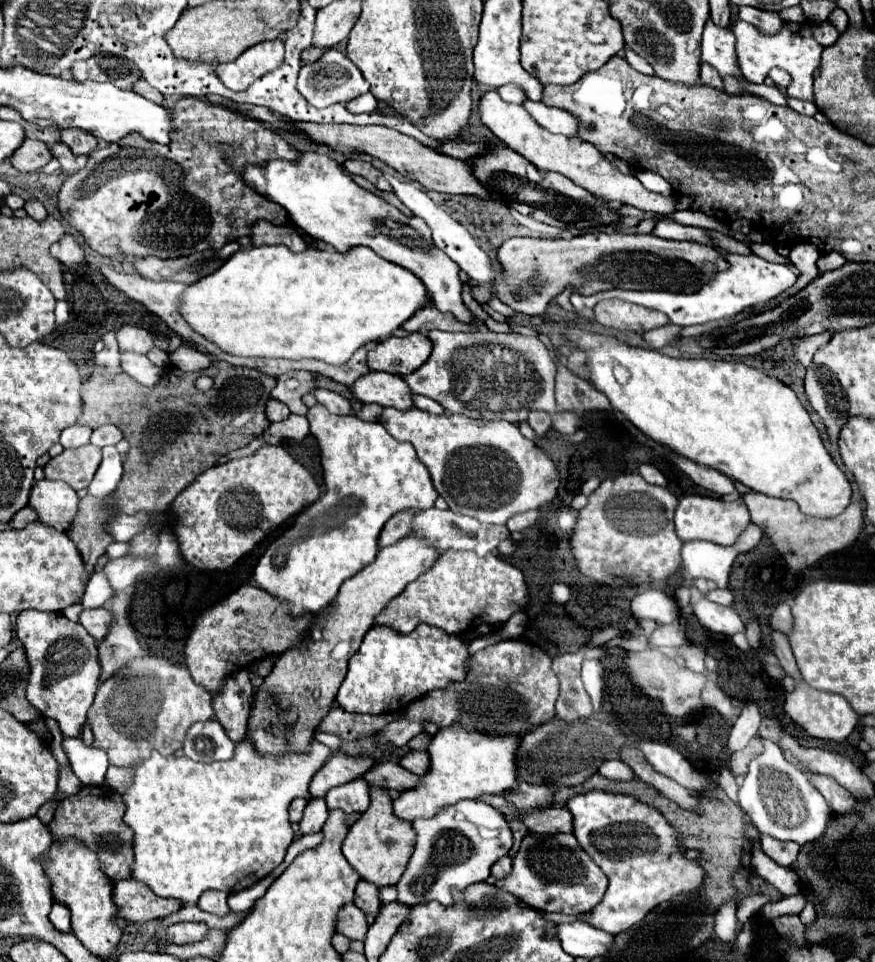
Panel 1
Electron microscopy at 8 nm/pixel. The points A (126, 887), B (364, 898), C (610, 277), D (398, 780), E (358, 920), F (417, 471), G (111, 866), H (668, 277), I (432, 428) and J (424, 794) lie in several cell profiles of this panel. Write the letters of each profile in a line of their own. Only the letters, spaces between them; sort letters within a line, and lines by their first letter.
A
B
C H
D
E
F
G
I
J

